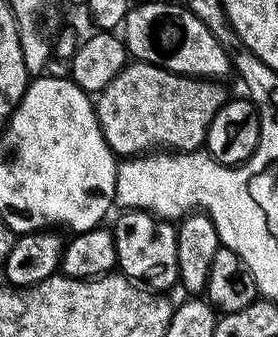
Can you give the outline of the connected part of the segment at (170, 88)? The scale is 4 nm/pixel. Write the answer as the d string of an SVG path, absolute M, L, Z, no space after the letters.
M130 62L96 97L97 121L113 155L132 158L158 150L196 152L204 145L211 118L225 105L224 83L180 76L154 64Z

